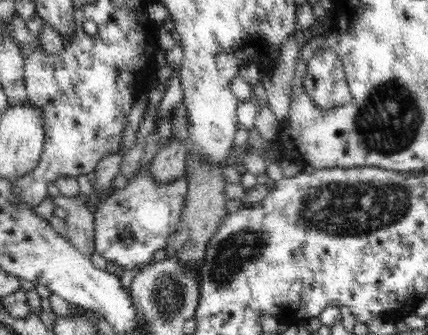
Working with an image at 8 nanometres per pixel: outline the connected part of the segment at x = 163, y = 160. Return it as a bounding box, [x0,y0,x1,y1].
[149,137,185,184]

